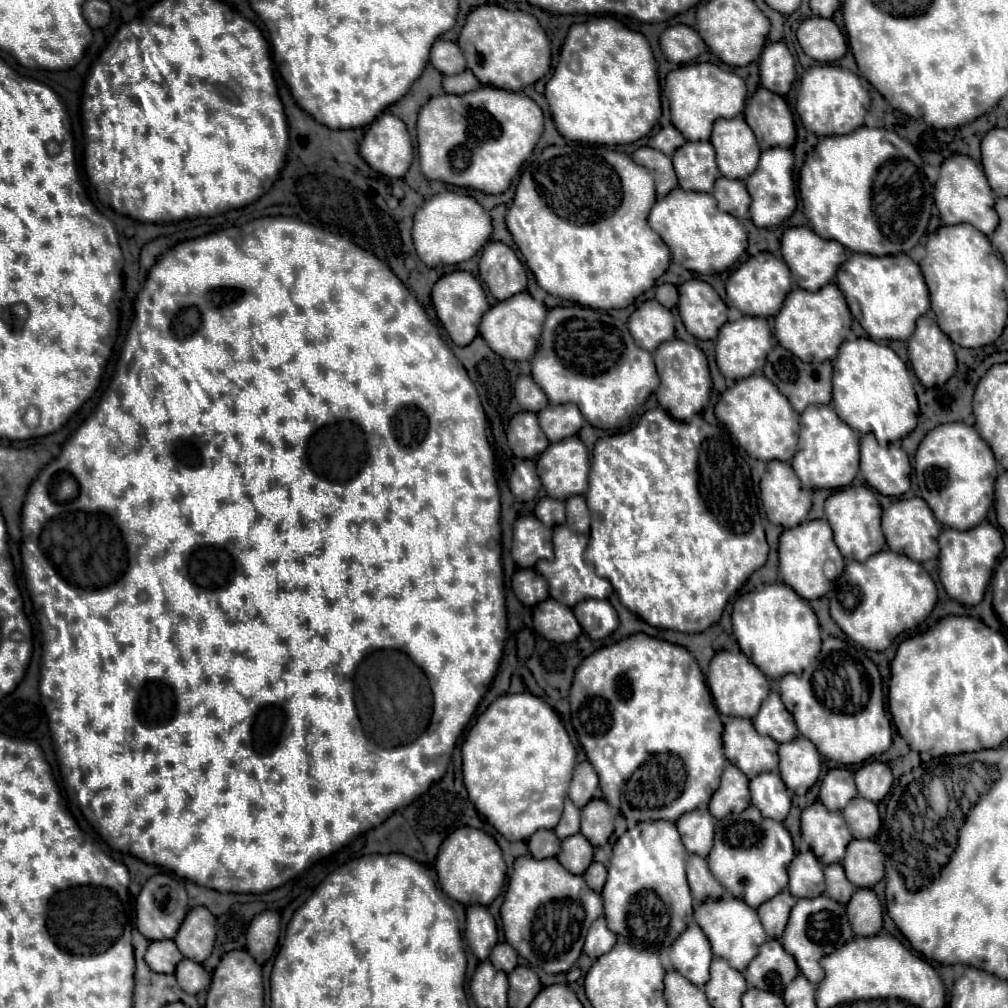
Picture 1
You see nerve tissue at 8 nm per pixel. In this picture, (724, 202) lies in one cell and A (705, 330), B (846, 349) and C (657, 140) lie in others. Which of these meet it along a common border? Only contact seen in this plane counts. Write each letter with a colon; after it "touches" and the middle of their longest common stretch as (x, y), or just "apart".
A: apart
B: apart
C: apart

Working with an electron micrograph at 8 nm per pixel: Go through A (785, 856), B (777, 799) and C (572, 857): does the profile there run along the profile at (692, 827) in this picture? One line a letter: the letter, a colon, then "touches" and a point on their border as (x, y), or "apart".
A: touches (713, 838)
B: apart
C: apart

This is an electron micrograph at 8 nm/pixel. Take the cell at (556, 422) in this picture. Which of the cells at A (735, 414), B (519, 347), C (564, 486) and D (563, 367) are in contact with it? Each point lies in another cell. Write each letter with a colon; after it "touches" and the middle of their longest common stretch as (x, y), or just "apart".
A: apart
B: apart
C: touches (564, 438)
D: touches (574, 404)

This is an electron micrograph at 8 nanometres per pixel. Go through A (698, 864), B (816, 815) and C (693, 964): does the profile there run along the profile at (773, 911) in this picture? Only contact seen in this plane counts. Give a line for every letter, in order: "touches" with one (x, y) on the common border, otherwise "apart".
A: apart
B: apart
C: apart

